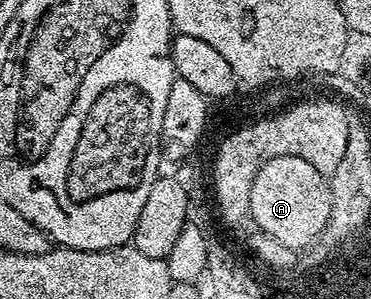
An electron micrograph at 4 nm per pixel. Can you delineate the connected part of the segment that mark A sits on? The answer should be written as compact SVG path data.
M282 156L261 166L253 182L250 219L264 237L287 248L306 250L322 235L330 220L332 193L328 177L318 172L305 158Z

